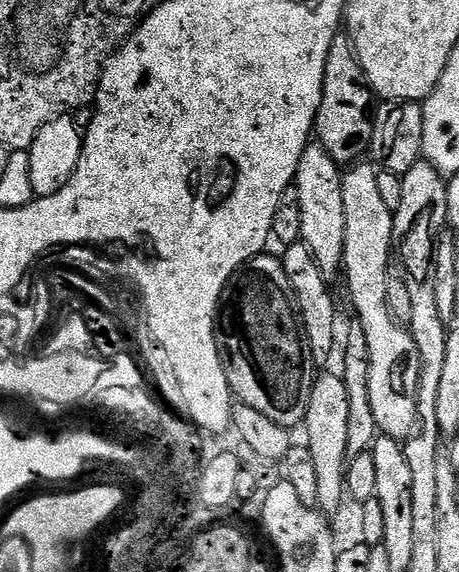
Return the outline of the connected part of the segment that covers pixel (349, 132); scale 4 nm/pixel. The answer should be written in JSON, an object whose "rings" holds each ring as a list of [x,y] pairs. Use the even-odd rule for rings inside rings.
{"rings":[[[339,34],[327,50],[327,66],[323,78],[323,98],[319,102],[315,140],[339,166],[352,166],[373,146],[373,117],[375,93],[363,74],[363,66],[357,60],[353,41],[348,35]]]}

